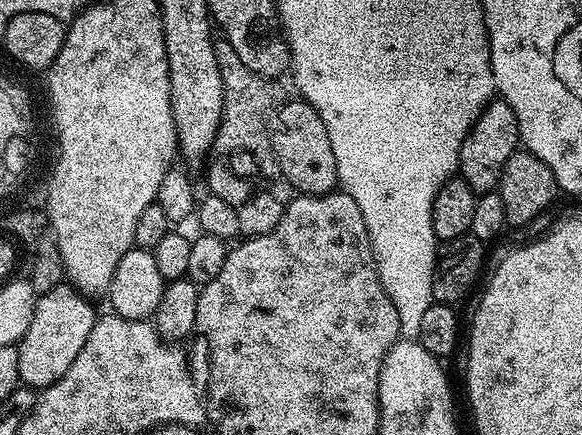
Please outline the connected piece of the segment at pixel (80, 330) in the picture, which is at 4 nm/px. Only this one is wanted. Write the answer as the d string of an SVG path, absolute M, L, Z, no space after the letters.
M67 281L54 285L54 289L37 298L30 325L26 325L26 333L18 344L18 373L23 386L46 388L74 365L74 357L82 351L98 318L98 311L88 303L91 303L89 296Z

